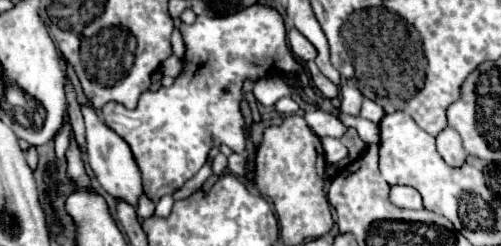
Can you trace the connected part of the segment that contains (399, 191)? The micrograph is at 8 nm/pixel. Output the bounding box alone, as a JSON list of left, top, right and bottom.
[390,186,424,210]

